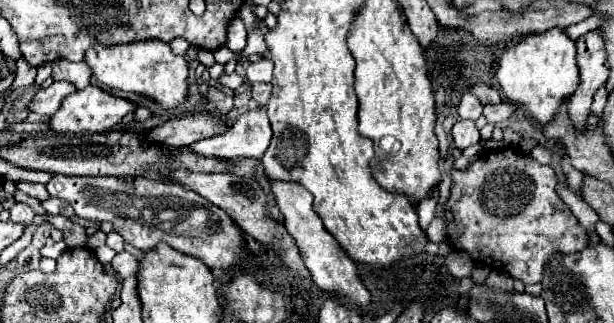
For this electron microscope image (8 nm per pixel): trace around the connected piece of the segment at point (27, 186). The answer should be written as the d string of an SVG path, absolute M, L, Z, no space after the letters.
M18 182L18 184L16 184L16 188L18 188L20 192L24 192L24 194L28 194L28 196L32 196L32 198L38 198L40 202L44 202L44 200L48 200L48 198L50 198L50 196L48 196L48 192L46 192L46 188L44 188L44 184Z

